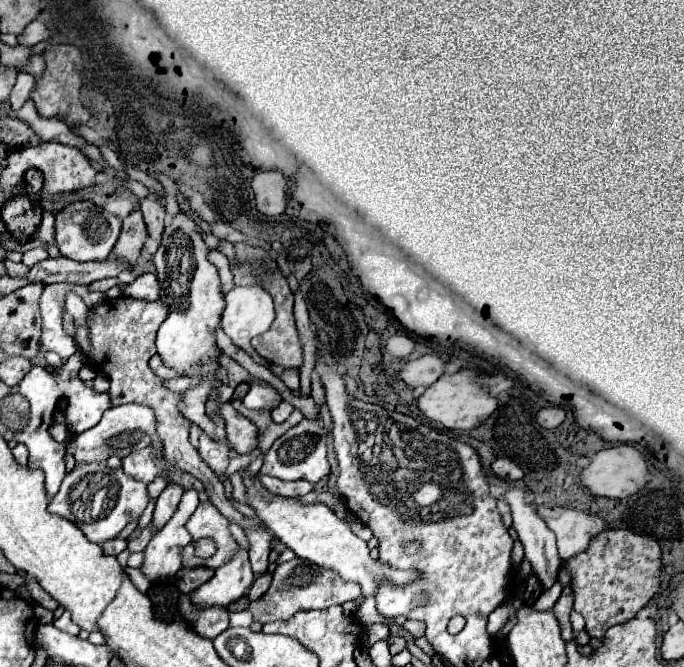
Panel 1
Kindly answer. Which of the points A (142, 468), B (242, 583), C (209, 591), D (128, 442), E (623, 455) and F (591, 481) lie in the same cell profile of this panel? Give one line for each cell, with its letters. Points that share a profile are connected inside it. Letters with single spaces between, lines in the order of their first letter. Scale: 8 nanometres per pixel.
A
B C
D
E F

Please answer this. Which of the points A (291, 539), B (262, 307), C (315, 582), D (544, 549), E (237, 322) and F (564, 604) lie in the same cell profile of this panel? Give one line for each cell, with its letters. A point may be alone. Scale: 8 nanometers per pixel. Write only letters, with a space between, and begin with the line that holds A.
A
B E
C
D
F

